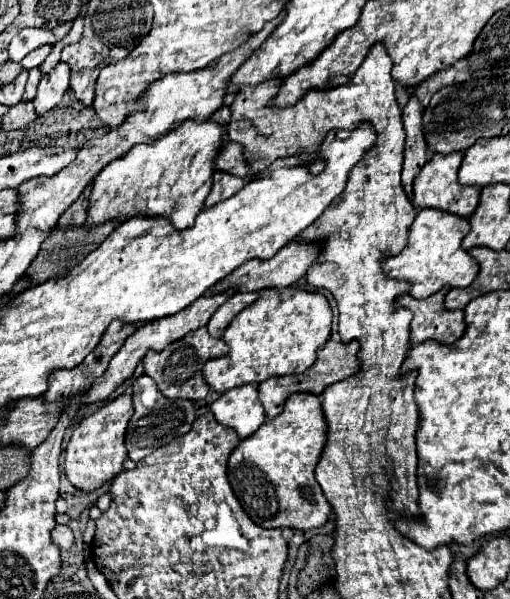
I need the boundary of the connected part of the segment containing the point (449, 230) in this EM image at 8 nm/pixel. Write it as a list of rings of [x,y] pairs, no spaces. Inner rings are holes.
[[[420,209],[414,223],[408,231],[408,245],[406,249],[382,261],[382,269],[388,277],[410,281],[412,289],[410,295],[416,299],[426,299],[432,293],[440,291],[444,285],[450,287],[468,287],[478,275],[478,263],[462,249],[462,239],[470,231],[470,221],[464,217],[448,215],[440,209]]]

